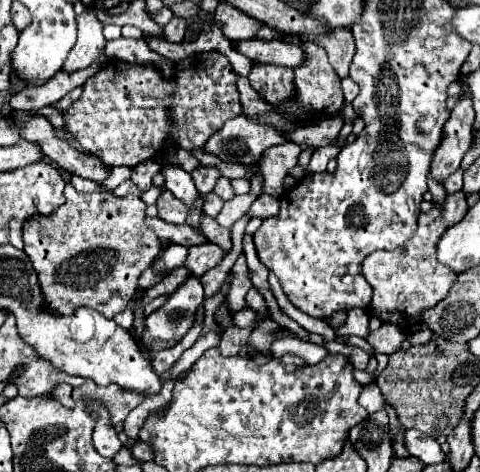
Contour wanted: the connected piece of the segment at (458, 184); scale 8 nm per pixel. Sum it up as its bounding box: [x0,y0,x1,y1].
[443,170,463,194]

